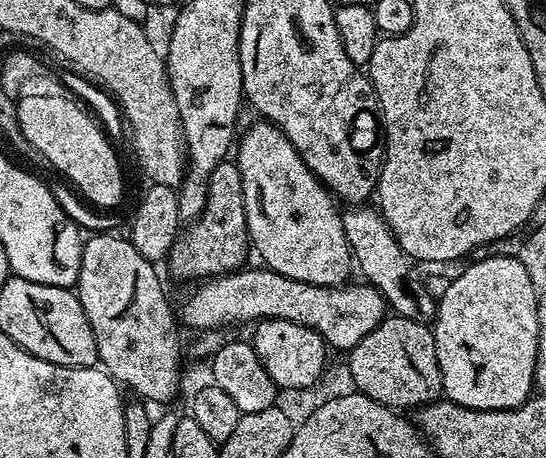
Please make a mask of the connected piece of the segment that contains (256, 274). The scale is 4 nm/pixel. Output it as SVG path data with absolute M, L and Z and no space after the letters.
M260 265L253 271L248 270L231 271L228 275L197 282L193 286L196 288L185 297L184 304L178 307L179 322L199 332L242 323L252 325L261 319L285 319L306 325L316 331L329 348L337 347L341 353L347 353L386 317L385 299L378 288L364 281L343 287L323 287L282 277L282 273L274 273Z

